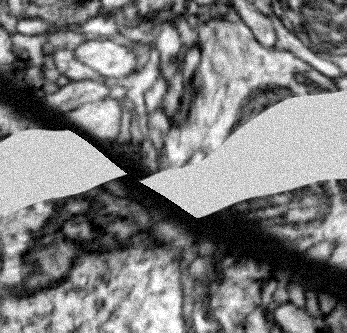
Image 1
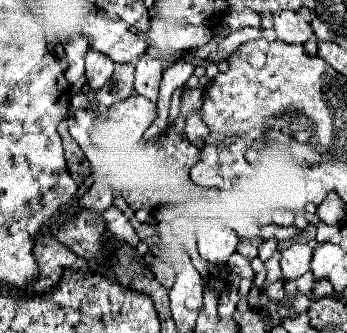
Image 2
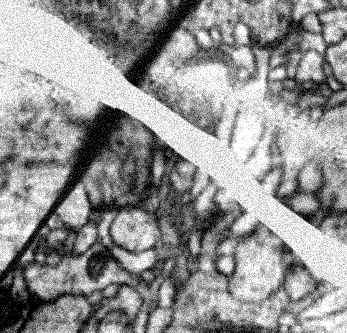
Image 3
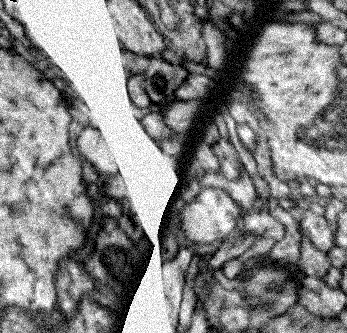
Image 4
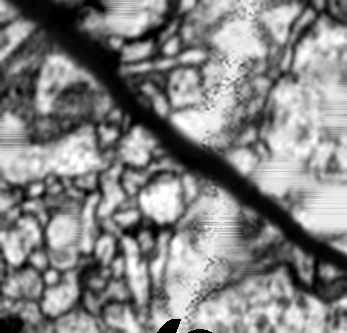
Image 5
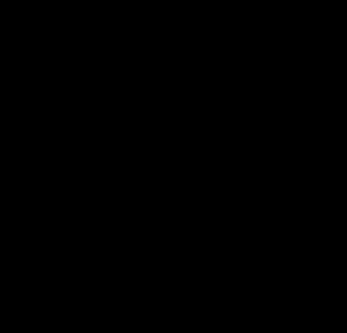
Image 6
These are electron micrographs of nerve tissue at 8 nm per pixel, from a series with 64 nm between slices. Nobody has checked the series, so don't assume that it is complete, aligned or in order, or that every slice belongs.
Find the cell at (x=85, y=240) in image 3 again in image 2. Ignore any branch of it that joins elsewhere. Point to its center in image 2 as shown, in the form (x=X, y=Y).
(x=99, y=68)

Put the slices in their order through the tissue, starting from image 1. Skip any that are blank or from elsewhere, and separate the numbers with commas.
1, 2, 5, 4, 3

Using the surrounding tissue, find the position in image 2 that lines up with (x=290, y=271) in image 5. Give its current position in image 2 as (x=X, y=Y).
(x=69, y=279)

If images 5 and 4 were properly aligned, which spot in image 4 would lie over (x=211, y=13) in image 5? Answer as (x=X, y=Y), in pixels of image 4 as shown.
(x=169, y=27)

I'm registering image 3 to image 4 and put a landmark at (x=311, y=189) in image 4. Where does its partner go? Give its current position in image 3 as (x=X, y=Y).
(x=313, y=97)

